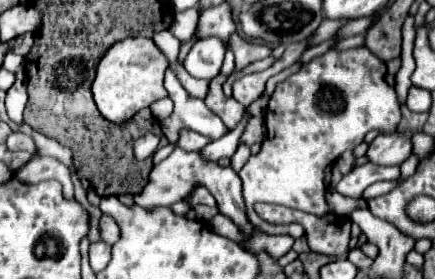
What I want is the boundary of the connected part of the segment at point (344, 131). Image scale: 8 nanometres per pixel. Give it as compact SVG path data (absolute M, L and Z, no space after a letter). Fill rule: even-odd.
M356 46L350 50L330 50L322 56L312 58L304 64L296 74L280 82L270 96L268 112L266 112L266 140L262 150L256 156L250 156L244 168L238 172L242 178L242 194L248 208L248 218L254 228L264 234L290 234L298 238L296 226L286 224L270 224L254 212L256 202L280 204L288 208L296 208L302 212L310 212L316 216L324 216L330 212L324 200L324 168L338 160L338 156L346 150L354 150L370 130L378 130L384 134L392 134L398 130L400 122L400 106L396 90L386 82L386 64L374 56L366 46Z

